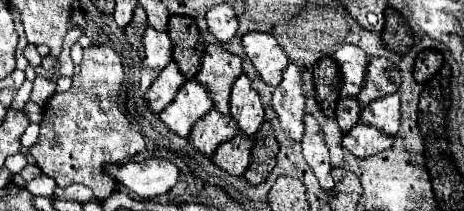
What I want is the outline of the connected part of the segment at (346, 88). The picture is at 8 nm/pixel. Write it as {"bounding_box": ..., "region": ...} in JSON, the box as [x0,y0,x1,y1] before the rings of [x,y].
{"bounding_box":[334,44,368,98],"region":[[[346,44],[336,54],[334,60],[338,64],[340,72],[340,98],[354,98],[358,96],[358,90],[362,90],[362,82],[366,76],[368,58],[362,48]]]}

